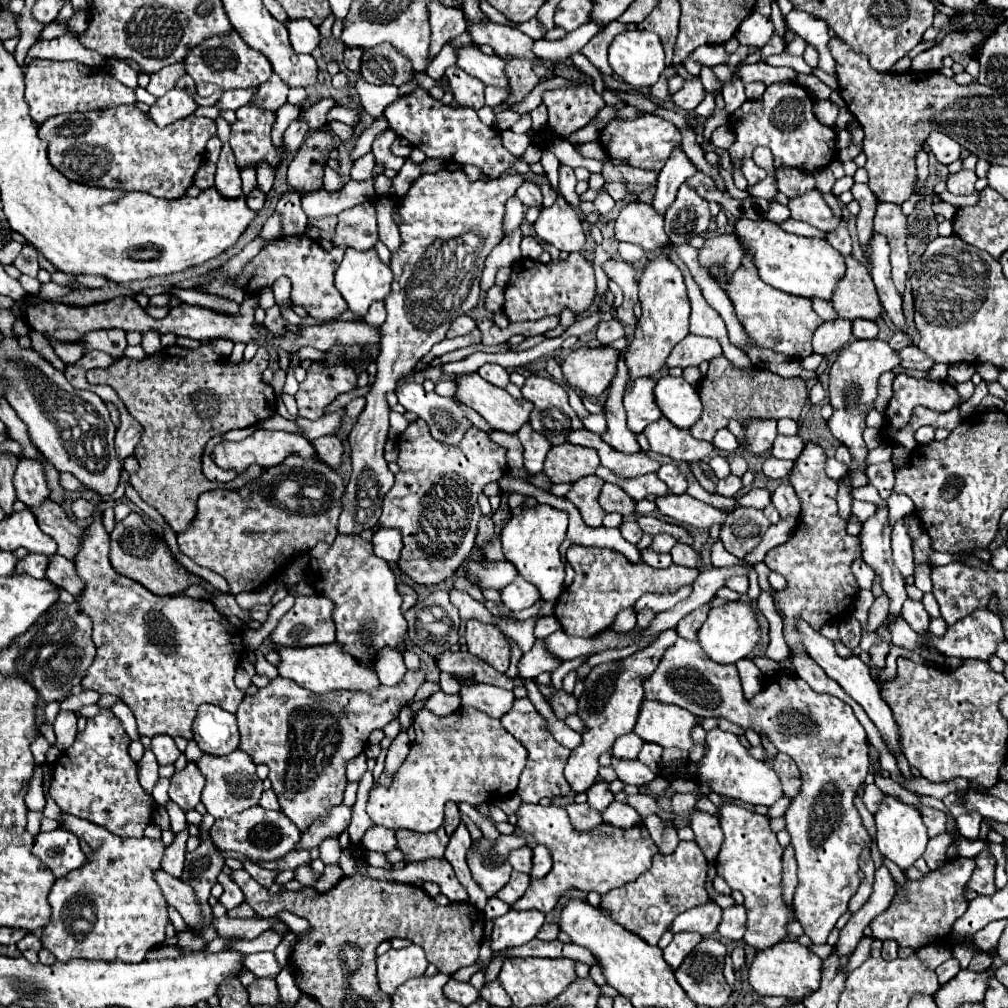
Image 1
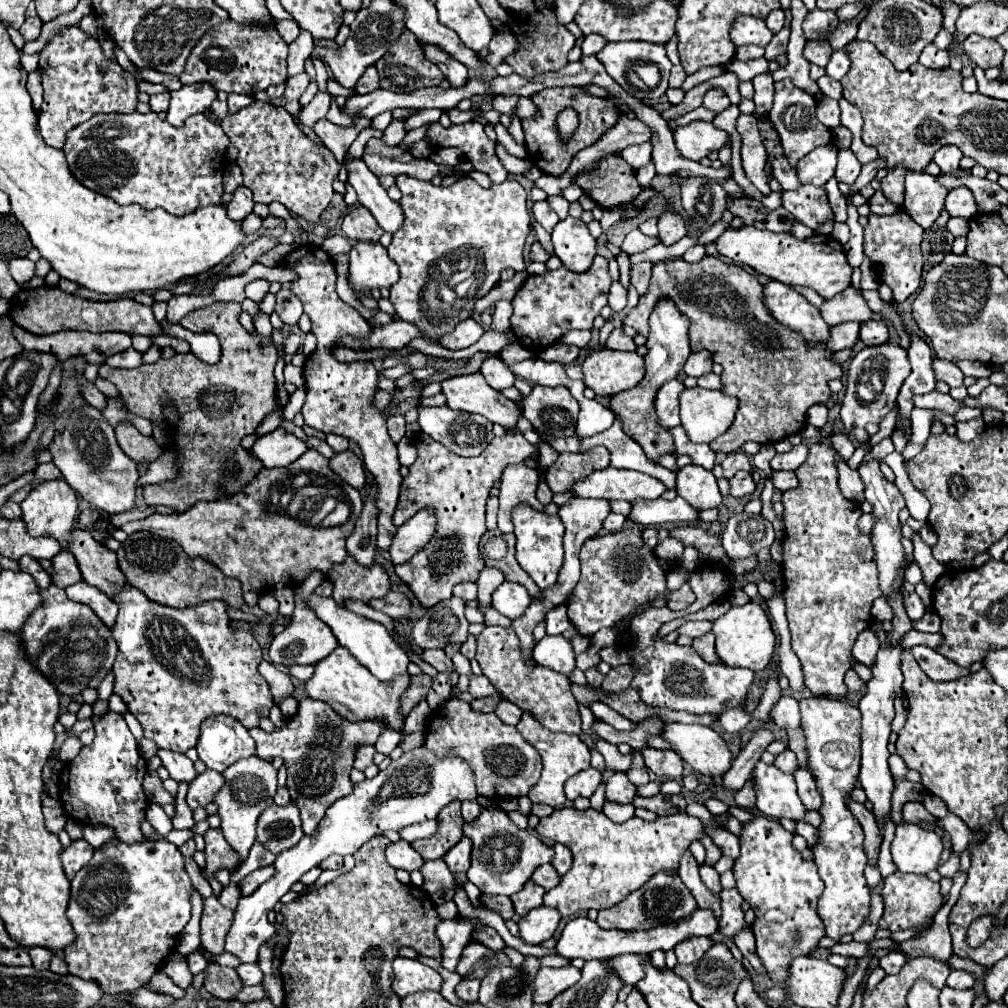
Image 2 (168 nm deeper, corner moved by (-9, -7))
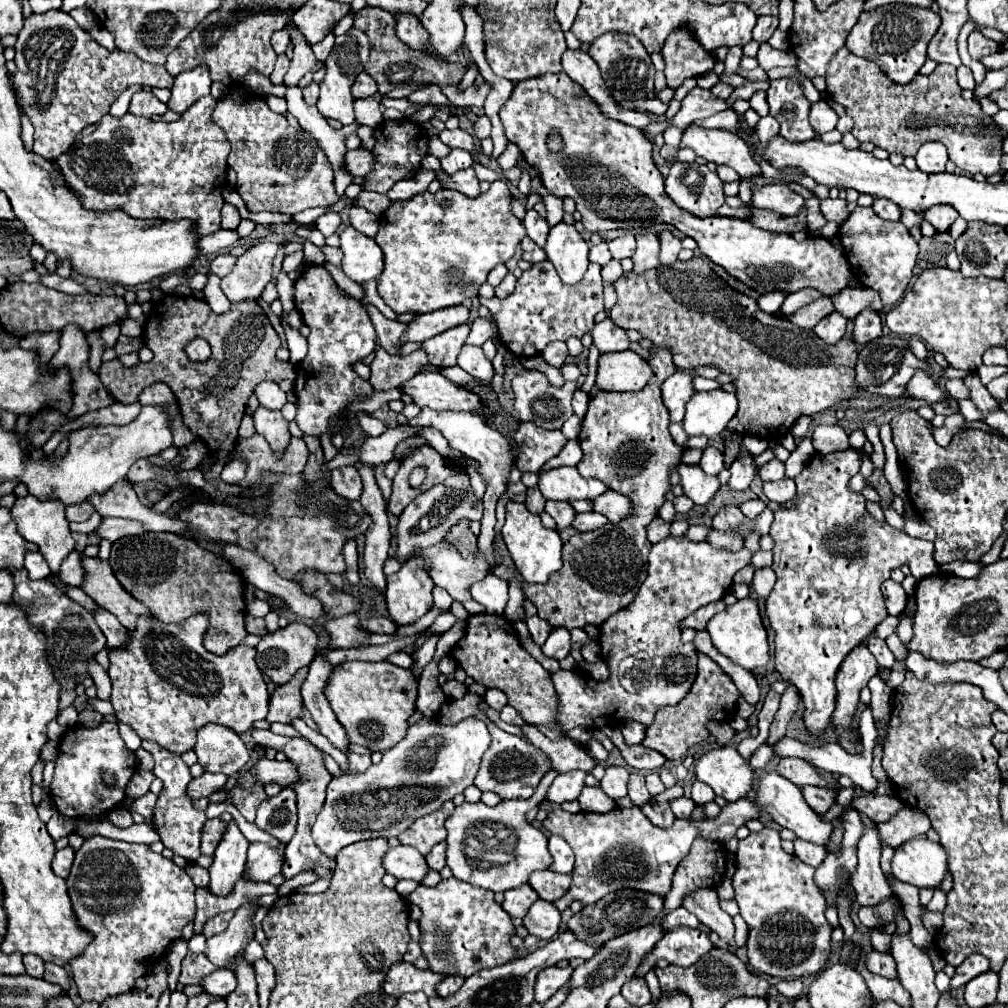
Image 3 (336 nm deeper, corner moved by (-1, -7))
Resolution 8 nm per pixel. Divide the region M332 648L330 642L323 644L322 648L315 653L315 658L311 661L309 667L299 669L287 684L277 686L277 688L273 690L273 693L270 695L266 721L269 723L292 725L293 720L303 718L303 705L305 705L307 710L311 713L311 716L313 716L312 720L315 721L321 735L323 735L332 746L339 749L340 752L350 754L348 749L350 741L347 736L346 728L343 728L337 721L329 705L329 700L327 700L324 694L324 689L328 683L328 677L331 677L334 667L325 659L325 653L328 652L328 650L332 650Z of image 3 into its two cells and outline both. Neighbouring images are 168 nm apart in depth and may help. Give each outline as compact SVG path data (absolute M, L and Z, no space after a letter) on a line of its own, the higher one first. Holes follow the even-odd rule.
M330 642L323 644L322 648L315 653L315 658L308 667L308 674L301 687L303 703L313 716L312 720L318 726L318 731L323 737L339 749L340 752L350 754L348 746L350 741L346 728L343 728L325 697L324 689L331 677L332 669L325 659L325 653L332 650Z
M308 667L299 669L291 680L277 686L270 695L266 721L292 725L293 720L303 718L303 697L301 687L307 677Z

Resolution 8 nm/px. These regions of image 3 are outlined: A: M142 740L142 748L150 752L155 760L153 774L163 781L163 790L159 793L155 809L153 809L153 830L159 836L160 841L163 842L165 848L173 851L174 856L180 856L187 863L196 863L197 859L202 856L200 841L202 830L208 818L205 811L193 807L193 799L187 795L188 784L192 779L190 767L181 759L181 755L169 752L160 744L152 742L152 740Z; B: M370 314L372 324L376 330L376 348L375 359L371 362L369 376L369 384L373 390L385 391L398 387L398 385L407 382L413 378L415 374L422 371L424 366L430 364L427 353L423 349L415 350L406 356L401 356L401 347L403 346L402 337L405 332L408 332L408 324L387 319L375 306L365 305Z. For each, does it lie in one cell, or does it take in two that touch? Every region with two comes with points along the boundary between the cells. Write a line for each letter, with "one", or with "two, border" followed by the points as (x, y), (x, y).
A: one
B: two, border (377, 341), (388, 353), (399, 355)

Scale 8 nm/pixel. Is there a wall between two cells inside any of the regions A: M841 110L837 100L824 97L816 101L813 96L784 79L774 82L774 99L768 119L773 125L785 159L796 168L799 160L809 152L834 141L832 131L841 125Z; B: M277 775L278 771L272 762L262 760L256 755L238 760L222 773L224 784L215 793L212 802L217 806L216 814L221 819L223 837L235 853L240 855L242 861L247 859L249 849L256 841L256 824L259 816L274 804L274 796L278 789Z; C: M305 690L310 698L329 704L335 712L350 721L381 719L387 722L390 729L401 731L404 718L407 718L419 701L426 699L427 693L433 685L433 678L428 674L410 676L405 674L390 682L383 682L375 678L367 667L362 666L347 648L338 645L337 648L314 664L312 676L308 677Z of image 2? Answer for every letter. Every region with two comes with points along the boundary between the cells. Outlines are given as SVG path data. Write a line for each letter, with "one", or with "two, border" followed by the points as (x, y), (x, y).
A: two, border (817, 101), (815, 106), (816, 117), (832, 130)
B: one
C: two, border (410, 676), (407, 688), (399, 699), (399, 715), (403, 719)

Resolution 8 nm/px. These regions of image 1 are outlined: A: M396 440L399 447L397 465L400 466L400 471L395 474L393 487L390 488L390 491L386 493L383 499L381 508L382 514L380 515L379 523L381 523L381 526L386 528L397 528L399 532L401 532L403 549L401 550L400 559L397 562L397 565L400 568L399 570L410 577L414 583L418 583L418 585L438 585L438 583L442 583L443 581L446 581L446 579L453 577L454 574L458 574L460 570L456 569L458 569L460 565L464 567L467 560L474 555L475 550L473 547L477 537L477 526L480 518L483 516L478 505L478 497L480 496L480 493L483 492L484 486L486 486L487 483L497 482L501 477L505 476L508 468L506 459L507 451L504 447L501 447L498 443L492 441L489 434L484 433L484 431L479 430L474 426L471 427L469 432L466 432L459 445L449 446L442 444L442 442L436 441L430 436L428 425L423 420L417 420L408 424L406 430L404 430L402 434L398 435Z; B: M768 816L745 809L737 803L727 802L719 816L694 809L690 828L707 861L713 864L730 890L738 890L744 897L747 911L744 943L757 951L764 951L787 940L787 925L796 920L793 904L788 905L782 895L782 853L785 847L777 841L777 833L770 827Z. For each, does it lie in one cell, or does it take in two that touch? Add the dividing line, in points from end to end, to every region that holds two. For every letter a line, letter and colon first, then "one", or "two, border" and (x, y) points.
A: one
B: two, border (719, 816), (718, 822), (724, 837), (713, 864)

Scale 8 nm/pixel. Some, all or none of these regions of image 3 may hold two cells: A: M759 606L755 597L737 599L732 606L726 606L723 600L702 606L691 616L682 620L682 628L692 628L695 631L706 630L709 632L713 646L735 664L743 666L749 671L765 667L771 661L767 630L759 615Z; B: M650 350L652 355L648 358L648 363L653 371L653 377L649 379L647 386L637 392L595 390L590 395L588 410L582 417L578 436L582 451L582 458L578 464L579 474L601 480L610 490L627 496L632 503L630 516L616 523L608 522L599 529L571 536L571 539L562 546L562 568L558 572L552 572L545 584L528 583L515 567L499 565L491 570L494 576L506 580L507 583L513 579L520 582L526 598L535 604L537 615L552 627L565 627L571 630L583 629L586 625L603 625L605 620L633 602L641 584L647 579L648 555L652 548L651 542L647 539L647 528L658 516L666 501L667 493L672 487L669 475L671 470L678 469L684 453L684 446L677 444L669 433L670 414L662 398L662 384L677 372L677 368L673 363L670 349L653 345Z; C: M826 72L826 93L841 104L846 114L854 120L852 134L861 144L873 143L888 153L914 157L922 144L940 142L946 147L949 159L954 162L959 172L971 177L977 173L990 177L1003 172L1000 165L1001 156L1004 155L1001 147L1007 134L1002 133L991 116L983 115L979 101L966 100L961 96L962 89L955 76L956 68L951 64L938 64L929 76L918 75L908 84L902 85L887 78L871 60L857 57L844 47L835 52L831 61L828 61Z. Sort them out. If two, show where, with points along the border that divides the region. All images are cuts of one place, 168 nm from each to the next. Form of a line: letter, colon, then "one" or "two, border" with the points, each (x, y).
A: two, border (726, 606), (706, 624), (706, 629)
B: one
C: one

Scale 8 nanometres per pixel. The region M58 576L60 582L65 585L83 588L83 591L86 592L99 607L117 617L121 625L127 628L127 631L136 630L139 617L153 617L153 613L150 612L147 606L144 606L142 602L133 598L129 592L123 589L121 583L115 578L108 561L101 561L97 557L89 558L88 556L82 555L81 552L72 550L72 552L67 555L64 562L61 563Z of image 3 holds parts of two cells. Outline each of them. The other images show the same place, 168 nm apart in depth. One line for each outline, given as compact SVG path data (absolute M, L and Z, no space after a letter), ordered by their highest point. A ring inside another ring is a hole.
M72 550L72 552L67 555L64 562L61 563L58 578L60 582L65 585L80 587L81 583L84 581L84 575L86 575L86 570L82 564L82 554L81 552Z
M82 555L82 564L86 575L80 587L99 607L117 617L127 631L136 630L139 617L153 617L147 606L123 589L108 561Z

